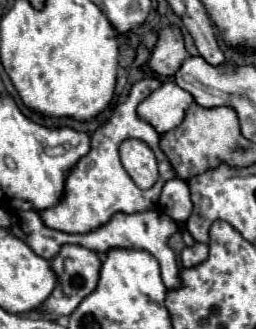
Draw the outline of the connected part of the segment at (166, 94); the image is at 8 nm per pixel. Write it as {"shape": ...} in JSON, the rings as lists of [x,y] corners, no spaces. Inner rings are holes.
{"shape":[[[164,81],[158,91],[140,103],[138,115],[146,119],[158,133],[166,133],[182,123],[186,107],[190,107],[192,101],[194,97],[188,91],[182,91],[182,87],[172,81]]]}

